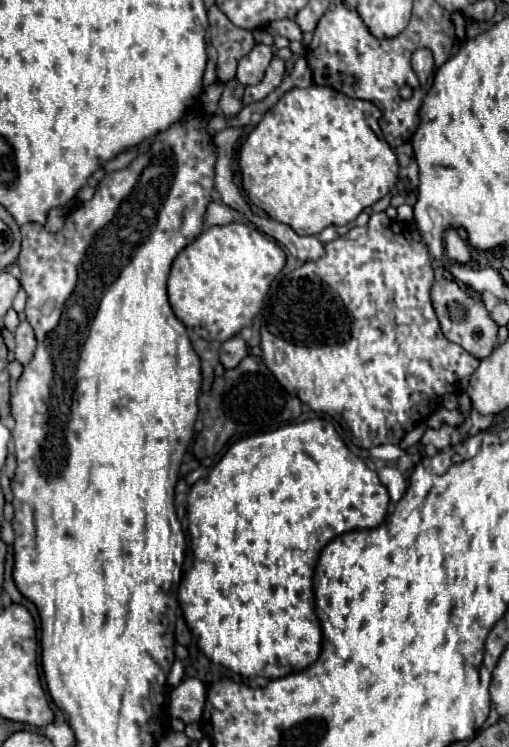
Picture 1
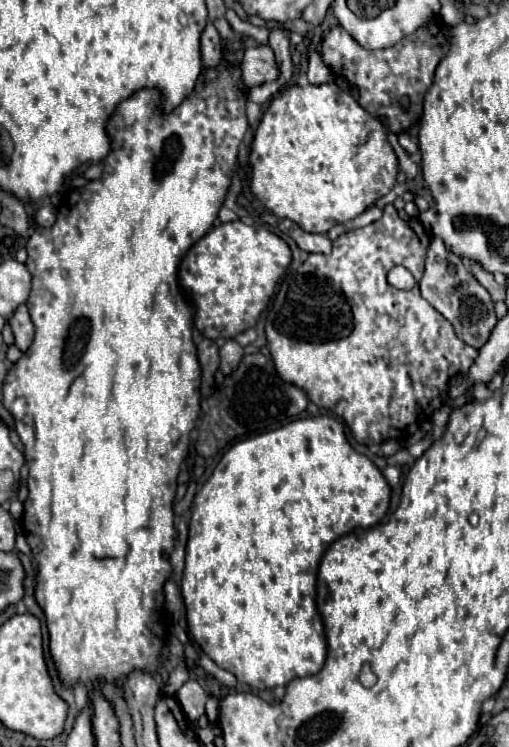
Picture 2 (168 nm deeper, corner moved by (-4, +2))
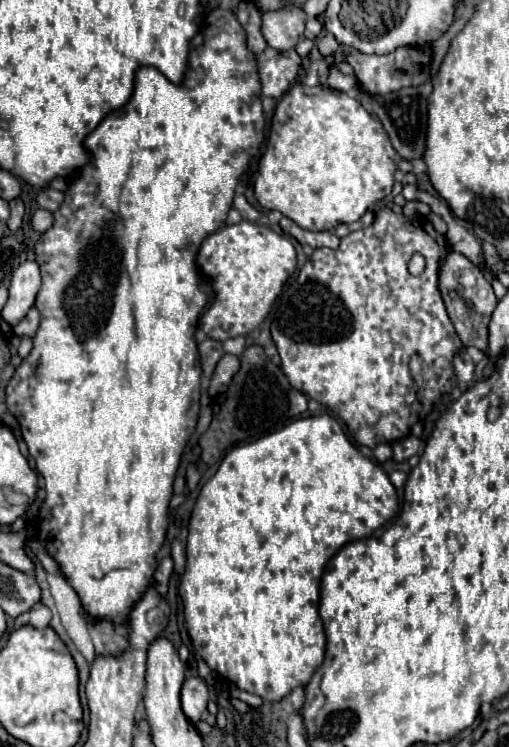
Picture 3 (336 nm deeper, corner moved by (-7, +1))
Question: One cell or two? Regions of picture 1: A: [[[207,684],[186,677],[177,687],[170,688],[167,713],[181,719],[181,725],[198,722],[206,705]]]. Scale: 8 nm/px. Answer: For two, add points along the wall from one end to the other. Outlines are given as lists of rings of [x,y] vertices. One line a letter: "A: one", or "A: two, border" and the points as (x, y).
A: one

